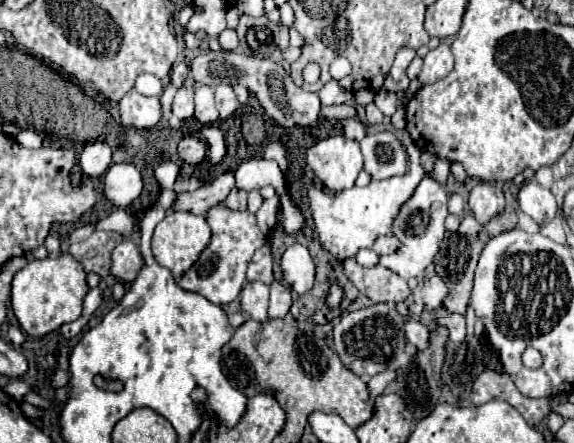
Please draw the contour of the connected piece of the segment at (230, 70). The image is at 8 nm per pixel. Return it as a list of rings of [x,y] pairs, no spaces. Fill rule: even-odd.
[[[224,29],[218,35],[218,43],[224,51],[202,51],[194,57],[192,61],[192,77],[196,79],[196,83],[200,85],[210,85],[216,87],[220,83],[228,83],[228,85],[244,85],[250,93],[256,95],[258,103],[264,107],[266,115],[272,117],[278,125],[282,127],[314,127],[318,123],[318,111],[320,111],[320,101],[316,93],[308,93],[300,87],[294,85],[294,81],[290,79],[290,73],[270,61],[270,59],[256,59],[256,57],[246,57],[244,53],[232,51],[238,47],[238,37],[234,29]]]

